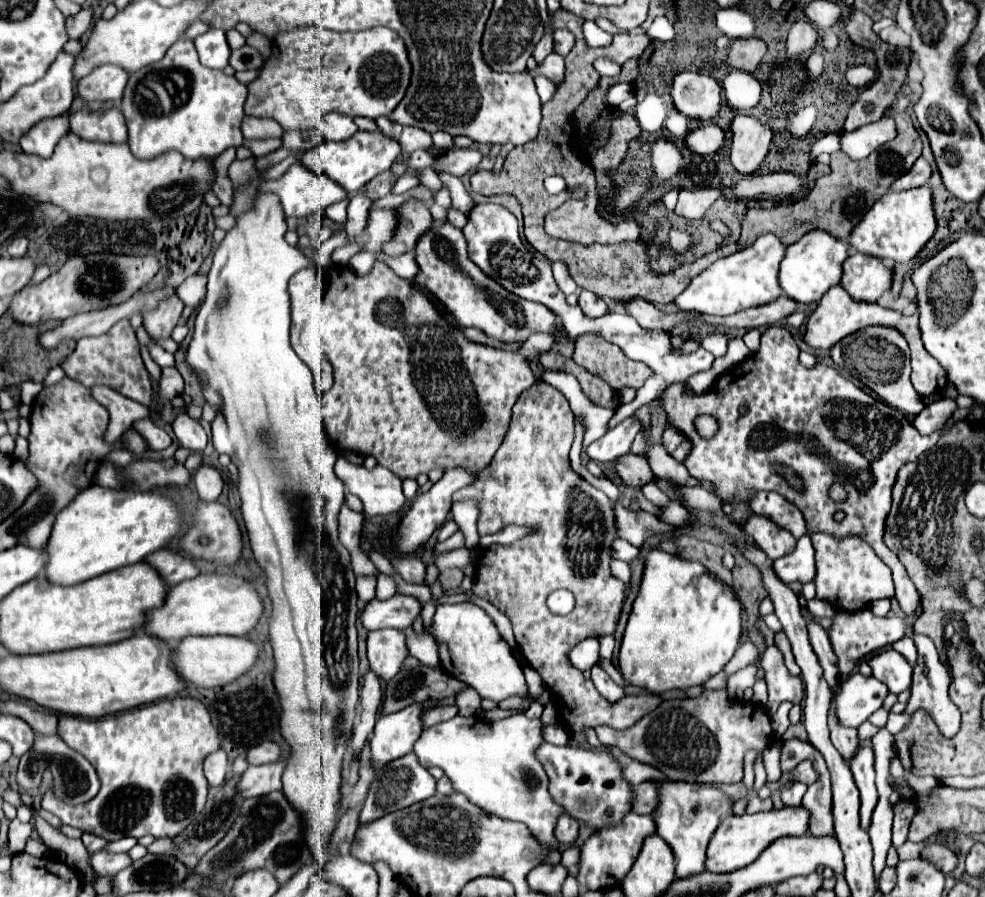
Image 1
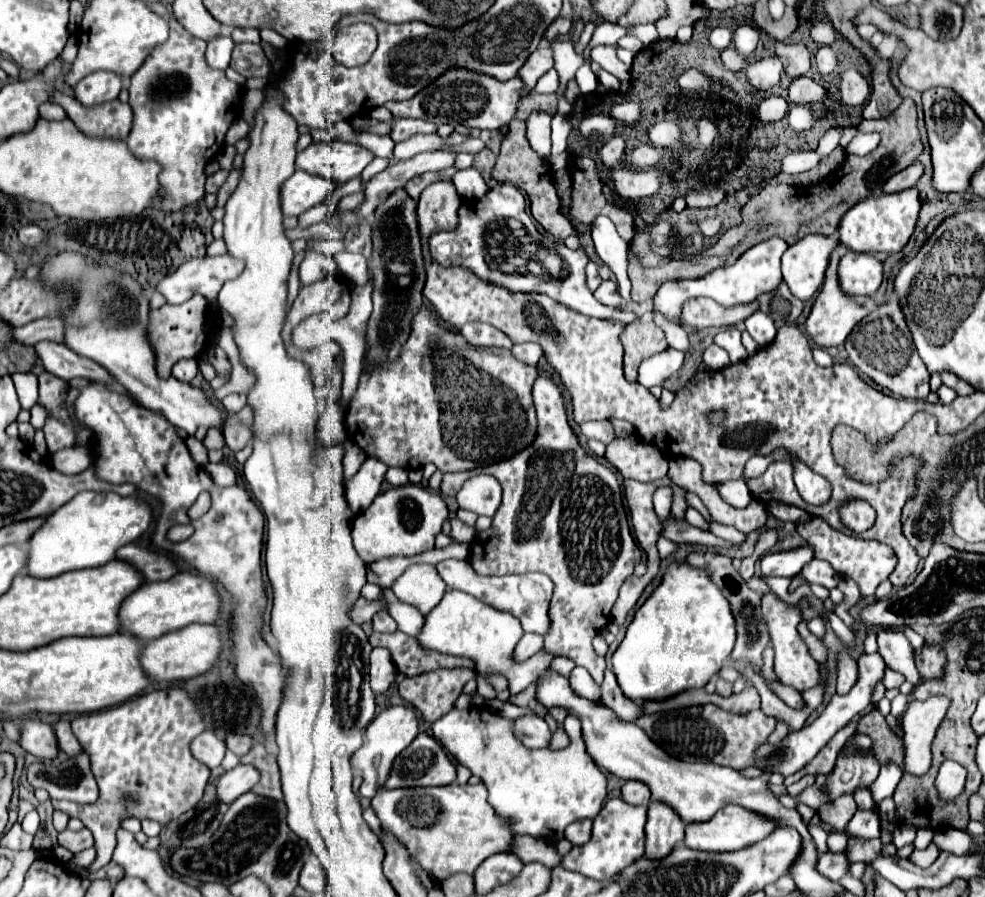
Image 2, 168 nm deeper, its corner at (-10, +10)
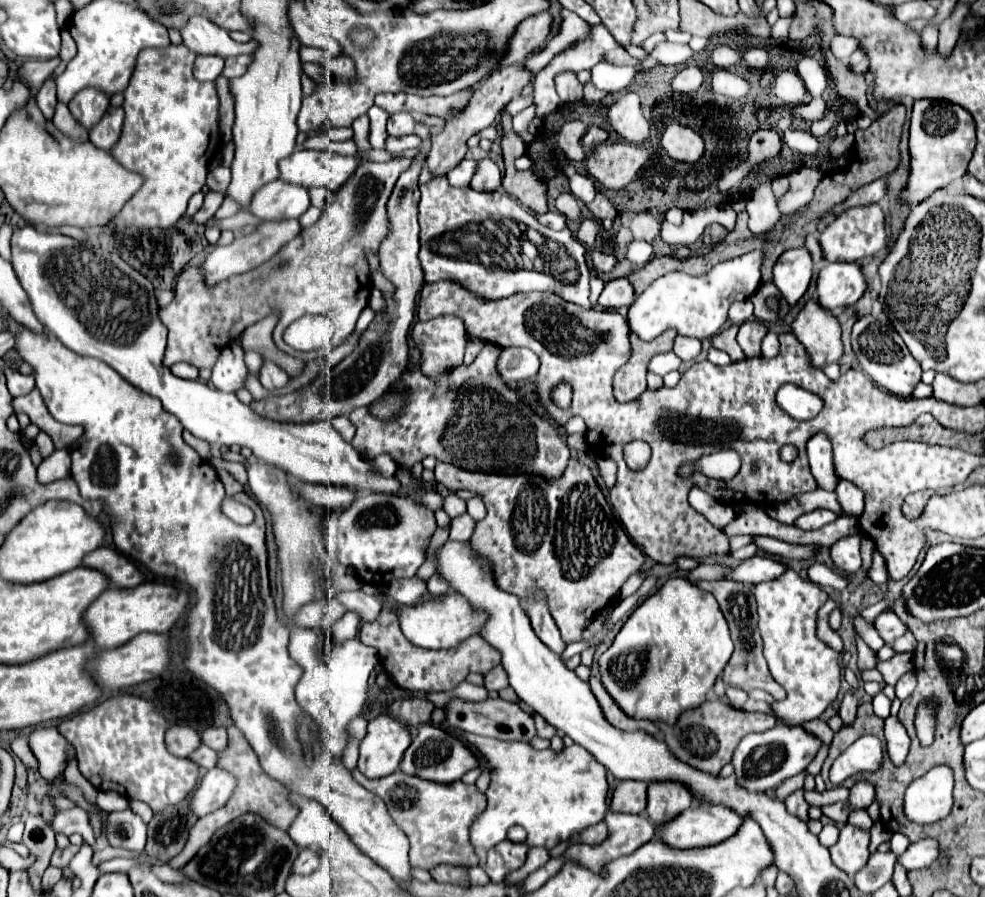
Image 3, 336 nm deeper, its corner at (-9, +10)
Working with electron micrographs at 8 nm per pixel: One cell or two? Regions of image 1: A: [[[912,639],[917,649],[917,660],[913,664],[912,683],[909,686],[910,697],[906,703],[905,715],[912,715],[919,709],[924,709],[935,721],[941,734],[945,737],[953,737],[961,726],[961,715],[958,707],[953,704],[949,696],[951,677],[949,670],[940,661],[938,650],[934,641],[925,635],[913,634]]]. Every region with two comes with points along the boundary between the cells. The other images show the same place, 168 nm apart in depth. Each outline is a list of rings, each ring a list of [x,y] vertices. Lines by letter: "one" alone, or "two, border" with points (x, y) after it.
A: one

